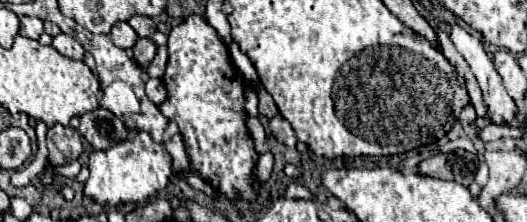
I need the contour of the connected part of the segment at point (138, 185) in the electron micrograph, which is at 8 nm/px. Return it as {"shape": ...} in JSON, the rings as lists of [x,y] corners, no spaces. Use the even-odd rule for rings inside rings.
{"shape":[[[138,131],[132,139],[126,139],[106,151],[90,153],[90,179],[84,183],[86,197],[102,205],[138,203],[152,197],[156,191],[162,191],[172,177],[172,157],[162,143],[156,143],[150,133]]]}

